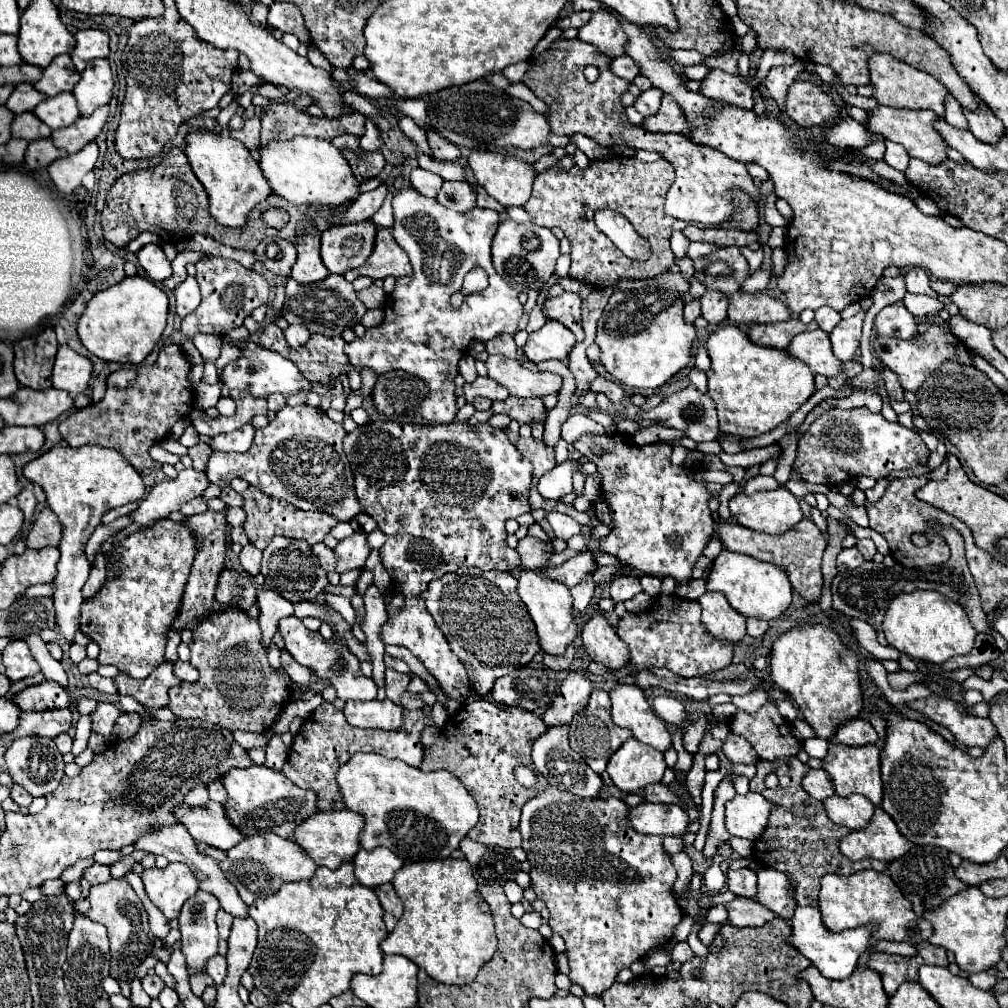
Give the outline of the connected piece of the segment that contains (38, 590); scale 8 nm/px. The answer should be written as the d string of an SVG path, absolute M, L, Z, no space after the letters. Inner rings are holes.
M52 583L38 584L29 587L22 597L39 598L39 597L53 597L54 586Z

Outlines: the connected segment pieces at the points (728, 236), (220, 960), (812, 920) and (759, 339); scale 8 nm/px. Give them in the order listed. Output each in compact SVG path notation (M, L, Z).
M685 227L683 235L689 241L711 243L717 247L743 247L759 239L757 231L743 231L743 229L699 229L699 227Z
M213 955L213 957L207 961L205 973L207 973L217 985L223 983L223 979L225 979L225 975L227 975L227 963L225 963L225 957Z
M795 907L789 925L791 925L791 935L787 943L795 947L801 955L805 955L813 963L813 967L817 967L827 979L847 979L857 967L861 953L869 949L869 939L871 933L875 931L875 925L867 925L867 927L847 929L841 933L831 933L823 929L821 913L817 907Z
M789 319L787 323L769 323L769 325L751 325L747 335L753 343L761 347L773 347L773 349L785 349L791 339L803 331L817 329L817 323L811 321L809 325L801 323L799 319Z

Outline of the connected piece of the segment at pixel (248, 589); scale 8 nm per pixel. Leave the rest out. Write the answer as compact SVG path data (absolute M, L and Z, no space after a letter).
M241 569L221 571L219 581L217 581L217 589L215 589L215 599L221 605L235 605L235 607L247 611L247 607L257 601L255 585L251 583L251 579L253 577Z

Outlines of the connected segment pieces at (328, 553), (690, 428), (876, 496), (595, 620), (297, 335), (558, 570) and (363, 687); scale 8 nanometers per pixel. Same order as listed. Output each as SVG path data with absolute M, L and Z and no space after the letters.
M317 543L311 547L311 553L319 559L319 563L325 571L335 571L335 555L329 547L325 547L323 543Z
M693 385L667 397L651 409L651 419L661 421L665 427L675 427L687 433L693 441L711 441L713 421L717 423L715 403L707 393L699 393Z
M887 479L877 481L877 485L875 485L873 489L867 489L867 491L865 491L865 497L867 497L867 499L873 499L873 503L875 503L875 501L879 501L879 499L881 499L881 495L885 493L885 489L887 489L887 485L889 485L889 483L891 483L891 481L887 481Z
M595 613L589 619L581 633L581 639L591 661L605 665L609 671L619 671L629 663L627 643L619 639L615 629L601 613Z
M289 325L289 327L285 329L285 339L287 339L287 343L289 343L291 347L299 347L299 345L307 343L309 335L311 335L311 333L309 333L307 327L303 327L303 325Z
M585 551L569 561L565 561L563 565L559 567L549 567L545 571L545 575L553 581L559 581L559 583L565 583L567 587L575 587L581 579L585 579L585 575L593 573L597 569L595 565L595 559L591 555L591 551Z
M295 615L291 617L285 617L277 623L277 629L285 641L285 649L293 655L293 659L305 667L309 667L311 671L317 673L317 677L323 681L323 683L331 683L335 689L337 689L337 697L343 699L343 701L371 701L377 697L377 685L373 679L365 677L359 669L359 659L347 649L343 647L339 653L337 653L337 645L333 641L325 641L321 639L319 633L313 633L309 631L301 619L297 619Z

